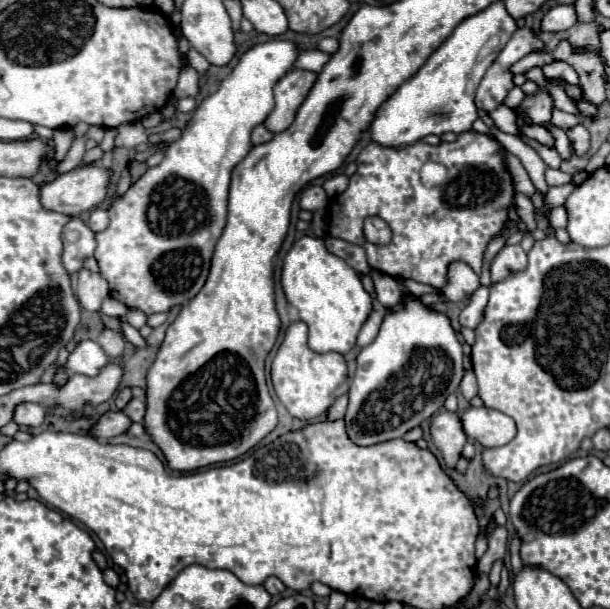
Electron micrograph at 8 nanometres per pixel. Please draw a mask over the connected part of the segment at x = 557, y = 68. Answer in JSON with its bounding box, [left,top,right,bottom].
[544,61,578,85]

